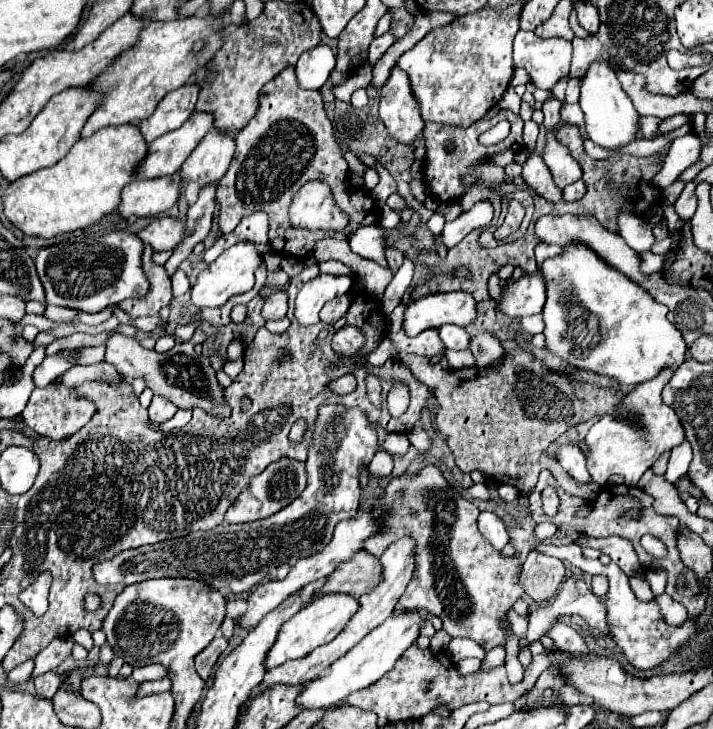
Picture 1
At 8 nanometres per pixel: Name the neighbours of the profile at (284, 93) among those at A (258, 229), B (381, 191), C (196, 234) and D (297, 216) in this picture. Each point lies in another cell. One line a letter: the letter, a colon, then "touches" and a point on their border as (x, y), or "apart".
A: touches (250, 214)
B: touches (375, 200)
C: touches (215, 193)
D: touches (334, 201)

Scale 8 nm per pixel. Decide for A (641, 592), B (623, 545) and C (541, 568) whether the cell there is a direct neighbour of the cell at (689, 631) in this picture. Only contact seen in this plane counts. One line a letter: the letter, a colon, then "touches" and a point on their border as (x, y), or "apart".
A: touches (636, 596)
B: touches (620, 568)
C: touches (550, 555)

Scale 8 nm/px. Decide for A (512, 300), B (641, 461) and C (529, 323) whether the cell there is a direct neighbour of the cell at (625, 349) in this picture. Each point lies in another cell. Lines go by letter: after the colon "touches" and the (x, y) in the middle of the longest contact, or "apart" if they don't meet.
A: touches (545, 289)
B: touches (654, 377)
C: touches (543, 322)

